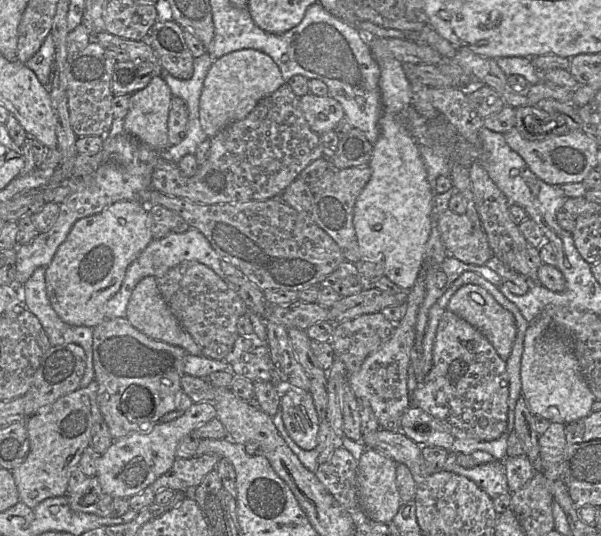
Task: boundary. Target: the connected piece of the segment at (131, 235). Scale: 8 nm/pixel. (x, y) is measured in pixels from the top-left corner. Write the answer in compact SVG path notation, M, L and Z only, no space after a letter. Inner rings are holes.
M142 200L117 201L101 212L77 220L45 268L52 308L67 324L94 328L106 318L106 302L120 289L128 266L153 240L148 205Z

